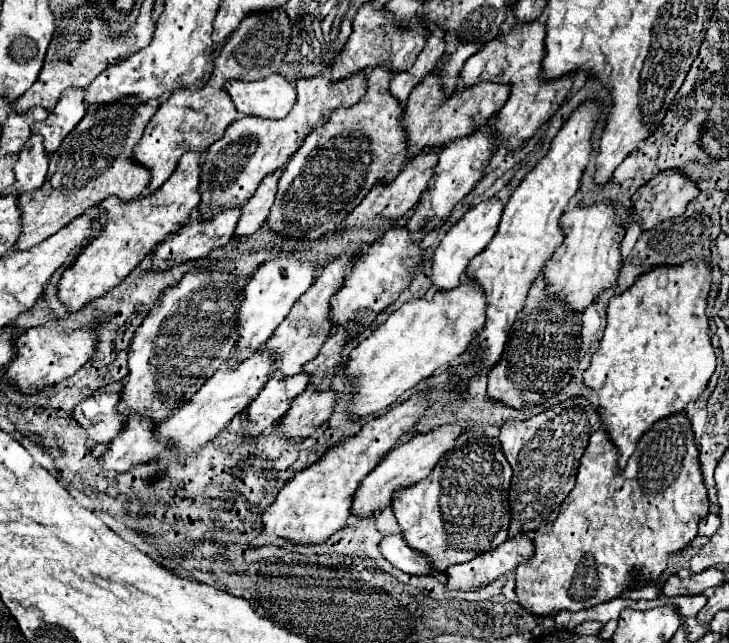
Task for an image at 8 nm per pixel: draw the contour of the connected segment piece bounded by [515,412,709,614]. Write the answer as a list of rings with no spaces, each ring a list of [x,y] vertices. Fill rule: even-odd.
[[[677,412],[677,414],[671,414],[667,418],[661,418],[657,420],[643,436],[641,440],[637,442],[637,448],[633,452],[633,456],[629,458],[627,466],[623,470],[619,470],[617,466],[617,458],[619,458],[619,450],[617,446],[613,444],[613,440],[609,438],[607,430],[605,428],[599,428],[591,434],[591,440],[589,440],[589,446],[581,458],[581,466],[579,466],[579,472],[577,472],[577,482],[575,482],[575,488],[571,490],[571,494],[565,498],[565,502],[559,506],[559,512],[549,516],[549,522],[545,522],[541,528],[537,528],[537,532],[533,532],[533,540],[535,540],[535,552],[533,556],[519,564],[517,570],[515,570],[515,592],[517,592],[517,602],[531,614],[553,614],[553,612],[559,612],[559,610],[585,610],[585,608],[591,608],[599,602],[607,602],[607,600],[613,600],[615,596],[619,596],[623,590],[627,588],[633,588],[635,584],[635,578],[637,578],[637,572],[641,574],[643,580],[657,580],[661,576],[661,572],[667,568],[667,558],[669,554],[685,548],[695,536],[697,536],[697,524],[699,520],[709,512],[709,496],[707,496],[707,486],[705,486],[705,478],[703,478],[703,472],[701,472],[701,464],[699,464],[699,448],[695,444],[695,436],[693,436],[693,430],[691,430],[691,420],[687,418],[687,412]]]

